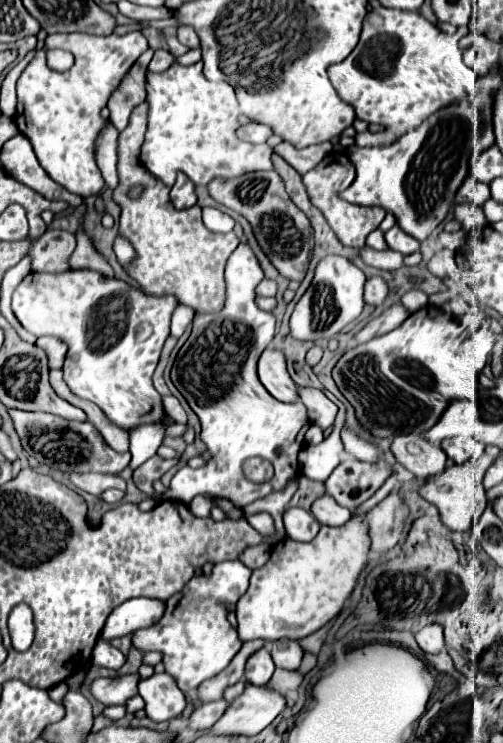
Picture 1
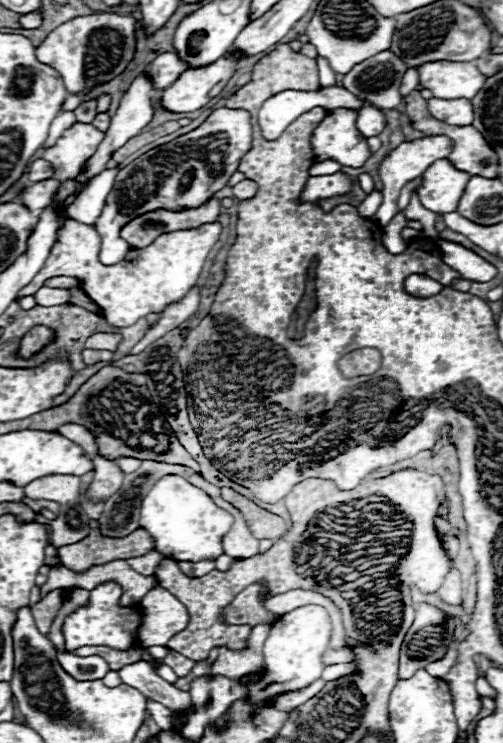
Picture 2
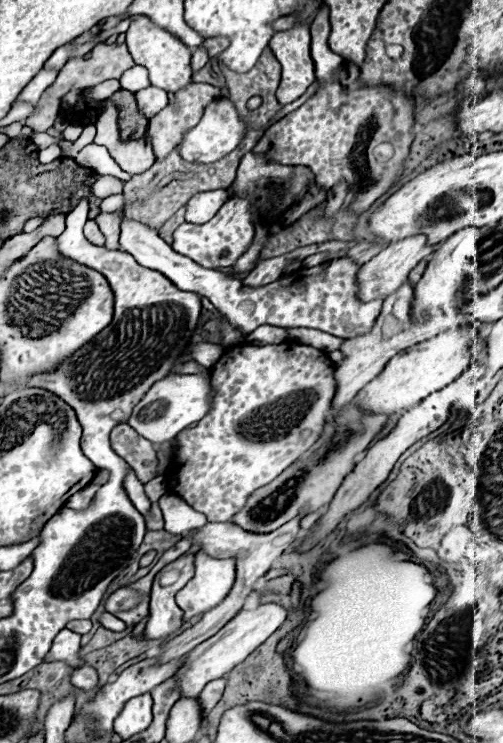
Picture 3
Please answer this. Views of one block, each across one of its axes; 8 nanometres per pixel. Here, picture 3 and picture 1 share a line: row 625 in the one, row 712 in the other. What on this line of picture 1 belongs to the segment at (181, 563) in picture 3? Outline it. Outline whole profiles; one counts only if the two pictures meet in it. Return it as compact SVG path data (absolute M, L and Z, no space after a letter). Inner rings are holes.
M154 674L154 676L150 676L148 680L140 680L140 684L138 684L138 692L140 692L140 696L144 698L144 702L146 702L146 714L148 714L148 718L150 720L154 720L154 722L166 722L166 720L172 720L172 718L176 718L176 716L180 716L182 712L184 712L184 708L186 708L186 698L184 698L184 694L180 692L180 688L176 686L176 682L174 682L174 678L170 676L170 674Z

